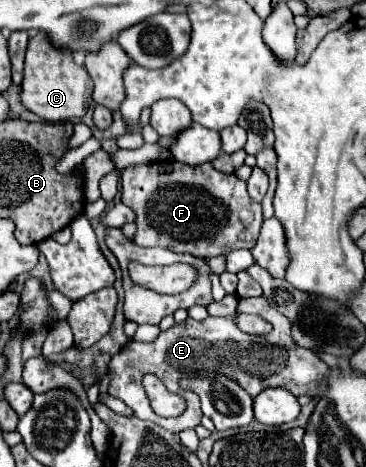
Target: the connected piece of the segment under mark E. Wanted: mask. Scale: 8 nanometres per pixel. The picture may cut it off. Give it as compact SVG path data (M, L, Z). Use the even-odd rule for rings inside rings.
M251 297L251 299L239 299L237 315L251 313L259 315L265 321L273 325L273 331L269 335L247 335L241 329L237 329L235 317L207 317L205 321L187 319L185 323L177 323L167 331L161 331L159 337L151 343L135 341L131 339L111 361L109 361L109 389L107 393L115 399L121 399L125 405L129 405L135 411L135 417L153 421L167 431L179 433L183 429L195 429L201 423L201 405L199 397L193 391L185 391L179 387L179 379L187 377L201 377L207 373L223 373L227 377L233 377L239 381L239 385L251 395L257 397L261 391L269 387L283 387L291 391L295 397L309 395L319 397L327 389L327 373L329 367L309 349L297 347L291 337L291 325L285 315L281 315L275 307L269 305L265 297ZM143 375L157 375L169 391L181 393L181 397L187 401L187 409L181 417L165 419L153 413L149 405L149 397L143 389Z

